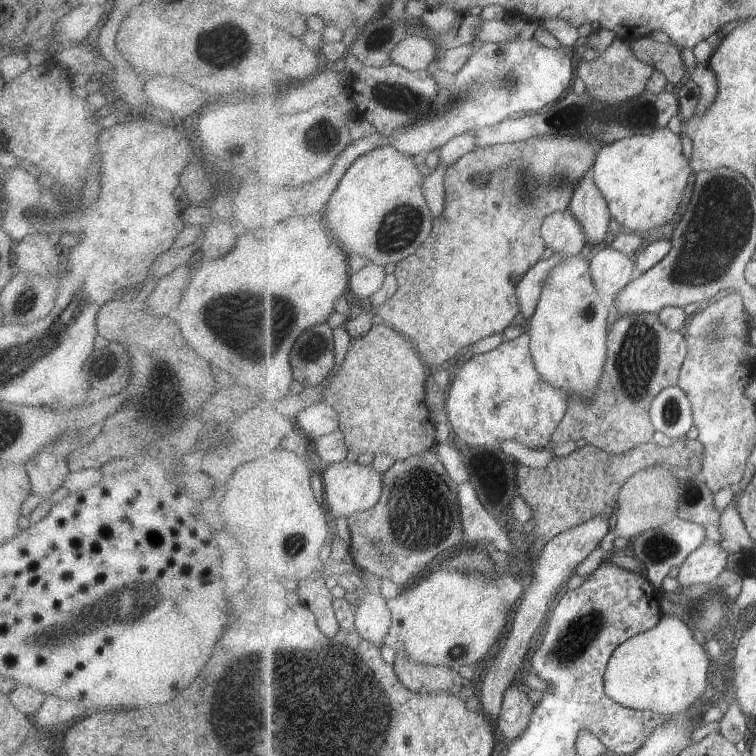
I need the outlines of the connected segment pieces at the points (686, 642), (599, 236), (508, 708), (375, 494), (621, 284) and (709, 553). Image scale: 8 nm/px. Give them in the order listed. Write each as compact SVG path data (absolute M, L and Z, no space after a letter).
M663 614L655 628L630 638L614 652L607 665L606 690L630 709L669 716L685 713L707 690L711 659L683 619Z
M592 168L579 180L568 208L580 220L586 232L586 249L590 244L599 244L601 240L613 236L615 223L608 202L594 180Z
M525 658L515 680L505 690L501 714L496 725L506 743L512 743L515 738L523 736L523 732L529 728L531 716L535 714L535 708L537 708L537 704L529 699L527 692L518 689L520 685L525 685L523 677L529 670L529 664L530 659Z
M344 461L343 463L324 466L321 471L326 492L324 500L332 520L339 517L348 518L373 508L380 501L383 488L385 488L385 480L383 480L385 473L379 472L375 466Z
M611 245L600 250L590 260L590 265L596 287L605 298L617 296L633 282L635 258L615 250Z
M703 543L679 567L677 581L680 586L705 584L715 581L728 568L730 554L720 543Z

